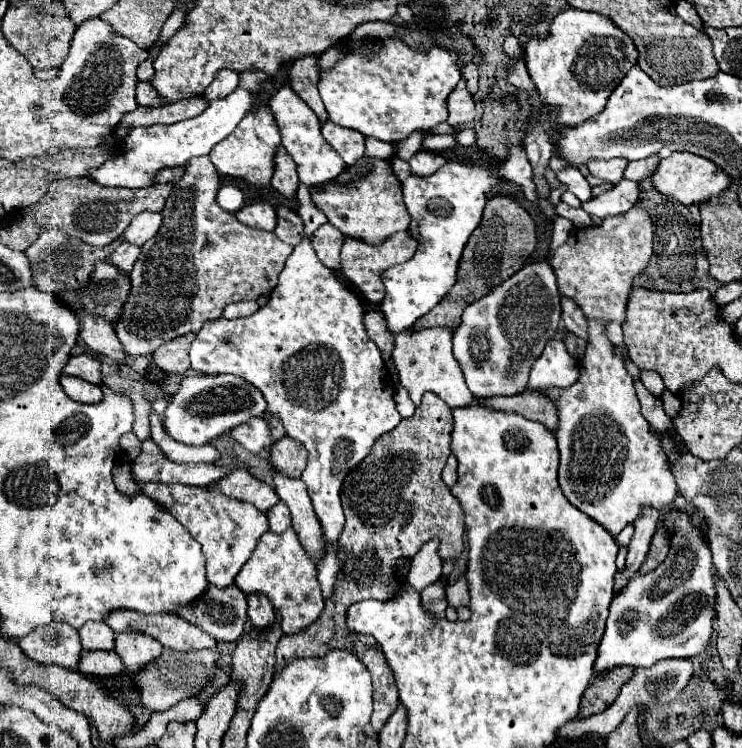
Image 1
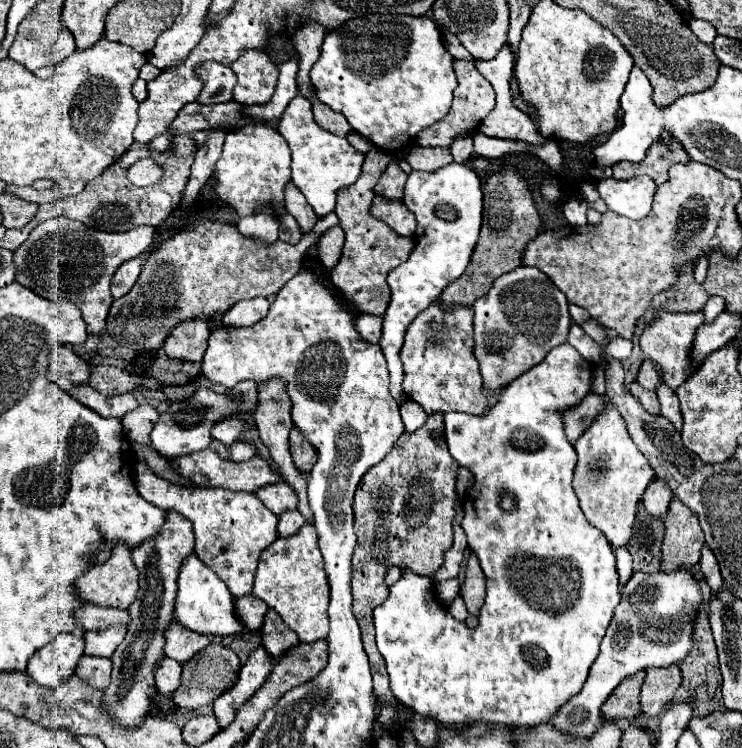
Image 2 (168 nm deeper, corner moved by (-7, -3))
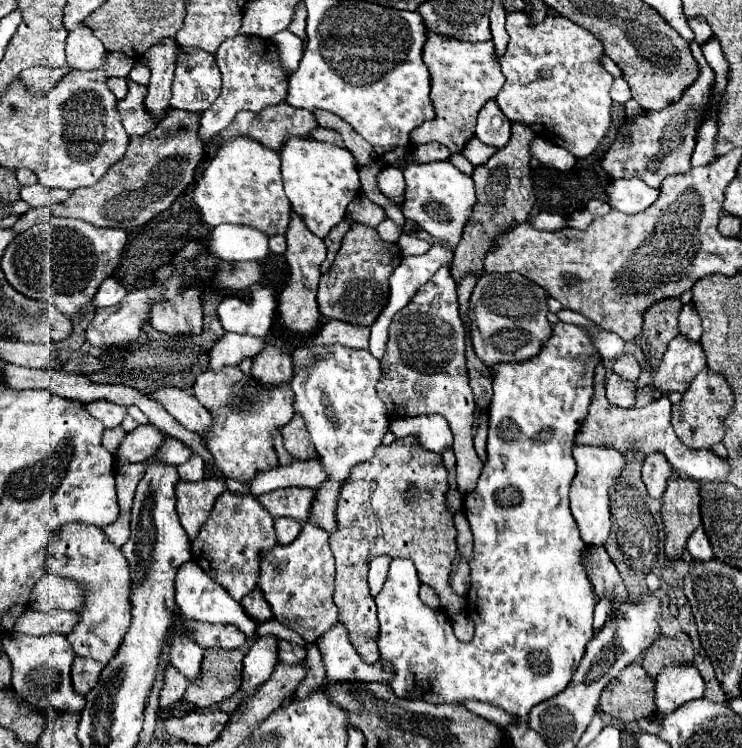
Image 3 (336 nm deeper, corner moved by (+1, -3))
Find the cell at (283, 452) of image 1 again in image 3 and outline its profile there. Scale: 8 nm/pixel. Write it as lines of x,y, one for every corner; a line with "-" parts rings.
294,414
294,418
282,428
282,436
286,450
296,460
310,460
312,456
316,456
316,448
312,448
312,442
308,440
308,430
300,414

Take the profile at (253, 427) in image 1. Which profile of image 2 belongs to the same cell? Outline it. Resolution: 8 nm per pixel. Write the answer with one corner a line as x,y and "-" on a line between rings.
230,418
230,420
224,420
224,422
220,422
220,424
216,424
212,428
212,438
216,438
216,440
224,442
226,446
230,446
232,442
240,440
242,432
246,432
246,430
250,430
250,428
248,428
248,424
244,420

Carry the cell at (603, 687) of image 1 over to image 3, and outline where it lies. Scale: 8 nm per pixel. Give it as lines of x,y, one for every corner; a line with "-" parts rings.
634,662
604,688
600,710
622,722
650,718
656,712
654,696
654,680
644,672
640,662

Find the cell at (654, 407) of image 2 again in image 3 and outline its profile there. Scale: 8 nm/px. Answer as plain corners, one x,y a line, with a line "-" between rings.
610,374
606,380
606,398
614,406
630,408
636,400
636,386
634,382
620,378
618,374

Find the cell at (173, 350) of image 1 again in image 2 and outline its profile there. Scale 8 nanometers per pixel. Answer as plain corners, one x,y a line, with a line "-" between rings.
198,318
198,320
190,320
186,324
180,324
166,338
164,352
170,358
200,362
204,356
208,334
210,334
210,326
208,326
206,318

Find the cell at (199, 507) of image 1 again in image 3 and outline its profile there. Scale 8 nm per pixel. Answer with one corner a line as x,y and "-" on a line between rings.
224,492
206,524
202,526
198,538
192,542
192,558
198,566
214,578
220,586
224,586
234,600
242,600
248,592
252,592
258,584
260,576
260,560
262,554
276,546
274,518
254,496
242,496
234,492

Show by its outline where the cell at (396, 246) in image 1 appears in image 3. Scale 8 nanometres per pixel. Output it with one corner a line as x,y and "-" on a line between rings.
354,224
342,240
342,248
336,254
332,268
320,276
318,286
318,308
324,318
342,320
356,326
372,326
376,316
388,304
388,278
398,268
402,260
398,244
380,240
374,228
364,224

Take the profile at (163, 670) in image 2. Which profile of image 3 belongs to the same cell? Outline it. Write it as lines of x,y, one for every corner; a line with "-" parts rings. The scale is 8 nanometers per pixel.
170,666
166,676
164,676
164,688
160,692
160,706
168,708
174,702
182,700
188,686
190,686
190,682
186,680
186,676
182,676
180,672
176,672
176,668

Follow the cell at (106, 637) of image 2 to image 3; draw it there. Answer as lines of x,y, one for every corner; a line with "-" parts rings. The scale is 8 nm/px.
64,524
56,530
48,544
46,572
56,574
60,578
70,578
78,586
84,588
84,606
78,610
78,624
74,632
66,638
72,644
78,656
88,656
106,666
112,656
116,656
124,634
128,632
128,624
132,622
130,614
130,570
126,556
120,548
116,548
102,528
92,524

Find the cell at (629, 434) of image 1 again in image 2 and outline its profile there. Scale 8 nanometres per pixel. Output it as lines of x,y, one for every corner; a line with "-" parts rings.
604,398
604,408
596,414
596,420
592,420
584,434
574,442
574,448
578,464
574,468
572,484
584,516
592,522
592,526
604,532
612,548
628,544
634,534
638,504
647,484
656,478
656,474
648,460
644,460
644,454
636,448
636,444
632,444
624,418
616,412
616,406
608,398

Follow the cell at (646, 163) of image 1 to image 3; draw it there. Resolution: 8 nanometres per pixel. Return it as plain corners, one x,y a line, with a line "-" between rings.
692,42
690,50
699,65
698,78
694,84
684,90
684,96
680,102
670,104
670,108
664,108
660,112
642,112
636,116
636,120
628,122
628,134
632,142
620,144
620,134
616,136
614,144
604,156
604,170
612,178
640,178
652,188
660,188
662,180
668,176
678,176
690,170
690,158
696,146
696,124
700,124
700,108
704,108
704,100
708,100
708,92
712,92
712,68
706,62
700,44

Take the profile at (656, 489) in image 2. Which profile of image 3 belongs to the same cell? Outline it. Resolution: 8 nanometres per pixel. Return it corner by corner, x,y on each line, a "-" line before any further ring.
654,452
648,454
644,458
644,466
642,466
642,480
648,488
648,494
656,500
662,498
664,490
666,490
666,482
672,476
672,466
668,464
668,458
662,452

